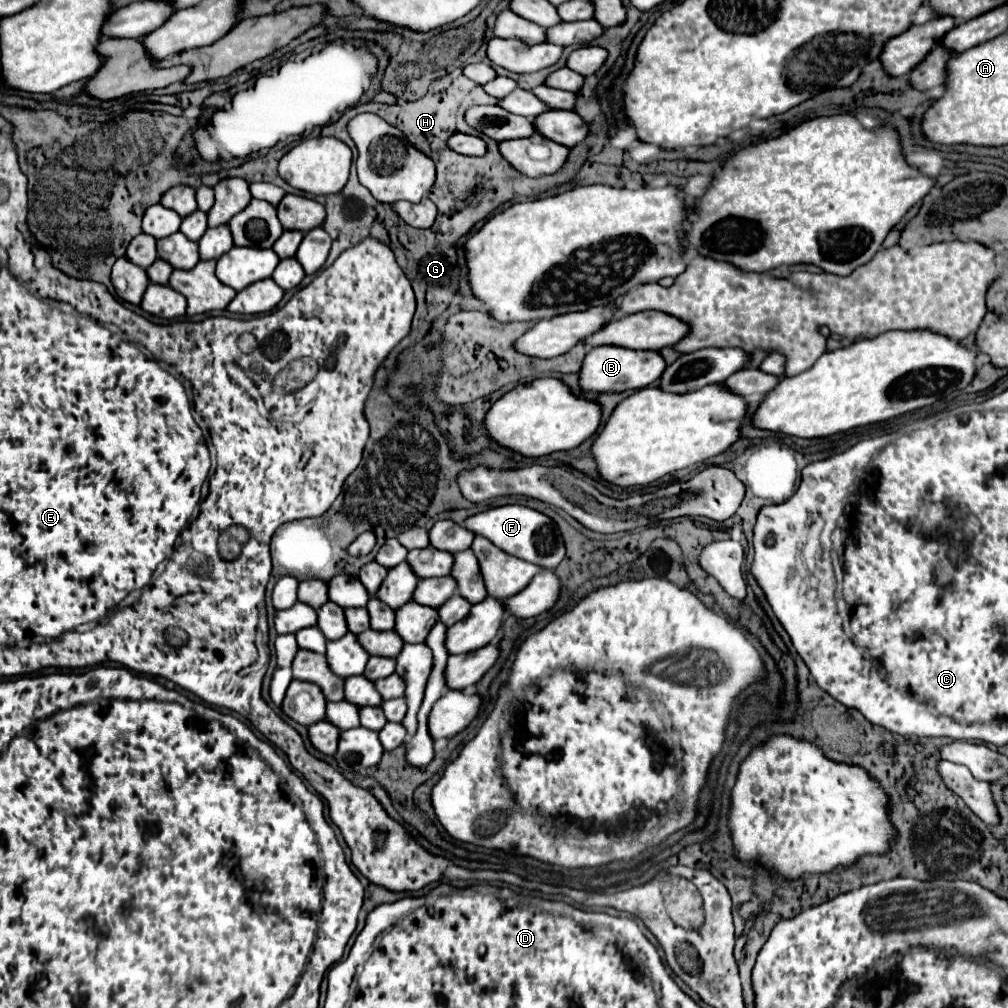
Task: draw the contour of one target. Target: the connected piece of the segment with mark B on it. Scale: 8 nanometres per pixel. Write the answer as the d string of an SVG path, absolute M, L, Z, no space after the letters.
M594 347L594 349L588 349L588 355L584 357L578 377L580 377L582 393L624 393L624 391L636 391L652 385L662 375L664 369L666 369L666 363L658 351Z

